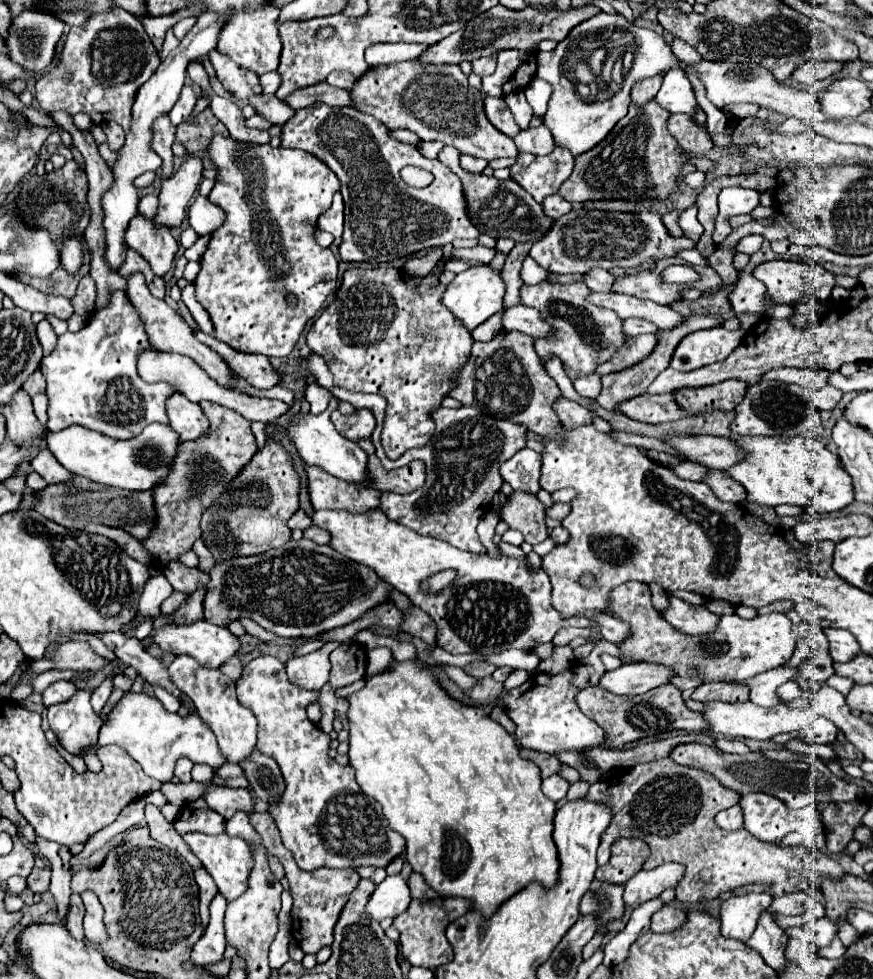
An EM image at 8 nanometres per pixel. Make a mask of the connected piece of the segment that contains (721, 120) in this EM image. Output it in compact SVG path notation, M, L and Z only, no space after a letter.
M690 78L690 80L692 80L692 86L694 86L694 92L696 92L696 100L702 106L702 110L706 112L706 116L708 116L706 126L708 126L708 132L712 136L712 144L718 146L718 148L730 148L732 146L732 136L726 134L728 116L722 110L714 108L714 104L710 104L706 100L706 92L704 92L702 82L698 78Z

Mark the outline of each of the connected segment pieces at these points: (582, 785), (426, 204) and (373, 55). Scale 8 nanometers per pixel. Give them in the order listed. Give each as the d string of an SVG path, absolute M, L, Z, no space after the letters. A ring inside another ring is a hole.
M578 780L578 782L574 782L574 784L570 786L568 794L566 794L566 800L560 800L556 806L560 808L560 806L562 806L562 804L566 804L568 800L574 800L574 798L582 798L582 796L586 796L588 786L590 786L590 784L586 784L586 780Z
M316 102L312 106L294 110L294 116L282 124L280 132L280 146L282 148L300 148L316 158L320 158L342 182L342 196L346 206L344 216L344 236L342 244L338 246L338 254L344 262L352 264L384 264L392 262L404 256L410 256L414 252L420 252L424 248L438 246L454 242L456 238L478 238L480 232L474 230L474 224L466 220L466 204L462 196L462 184L458 176L444 166L438 158L430 160L424 158L418 152L418 146L396 142L388 136L388 128L378 122L374 116L364 114L356 108L330 108L322 102ZM404 166L420 166L434 174L434 180L426 188L412 188L400 178L400 170Z
M374 44L366 48L366 62L372 68L382 64L396 64L396 62L416 58L422 50L424 46L418 44Z

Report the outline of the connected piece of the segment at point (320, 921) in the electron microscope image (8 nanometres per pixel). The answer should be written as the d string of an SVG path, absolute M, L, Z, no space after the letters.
M254 812L250 816L252 826L258 830L258 834L264 840L264 846L268 850L268 854L276 856L284 870L286 870L286 878L290 882L290 892L294 898L294 906L292 906L292 936L298 940L300 948L306 954L316 954L322 946L330 946L332 944L332 928L338 920L338 912L342 910L342 906L346 904L346 896L350 896L350 892L354 890L354 884L358 884L358 880L366 878L372 880L376 885L386 878L387 873L384 868L376 868L372 866L363 866L354 870L330 870L330 868L318 868L314 872L306 872L300 870L296 866L296 862L290 856L290 850L284 848L282 840L280 840L280 832L274 824L274 818L268 812Z

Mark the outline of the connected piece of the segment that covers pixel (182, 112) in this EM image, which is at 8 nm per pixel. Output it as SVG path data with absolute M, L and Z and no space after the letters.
M184 86L184 88L182 88L182 94L180 94L180 98L178 98L178 102L174 104L174 108L172 108L170 114L168 114L174 126L178 126L180 122L184 122L184 120L190 116L190 112L192 112L196 100L198 100L198 96L192 92L192 88L190 88L190 86Z

